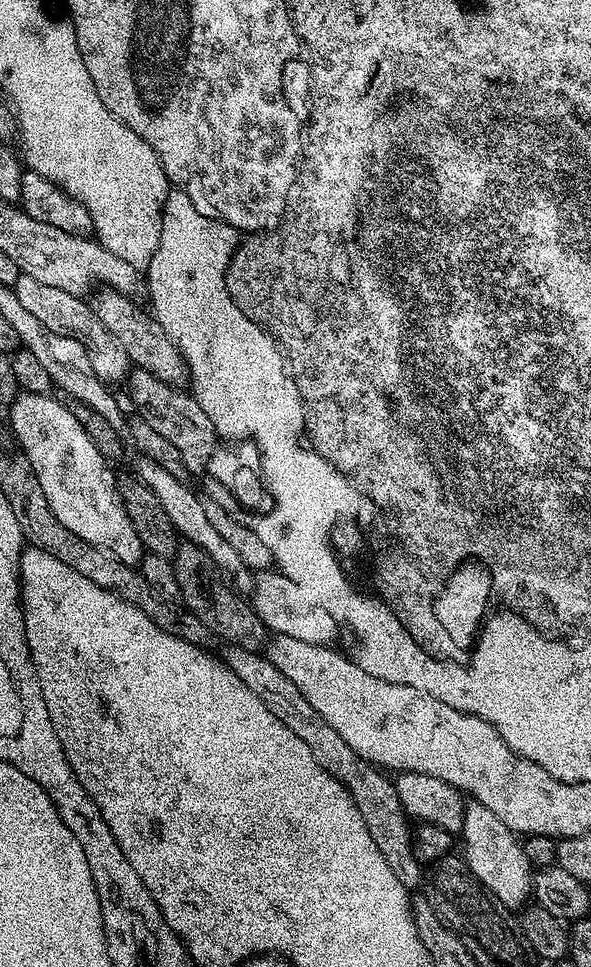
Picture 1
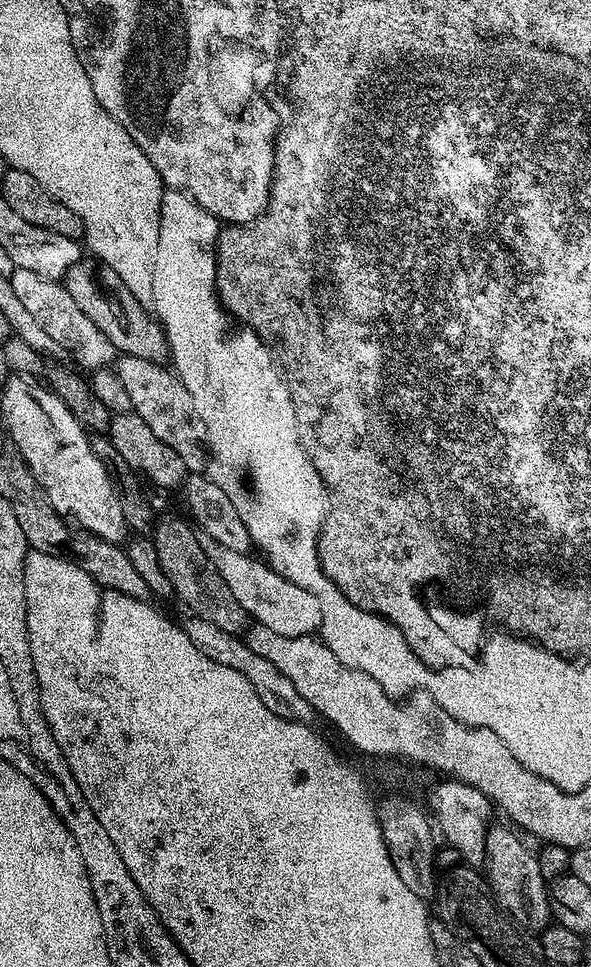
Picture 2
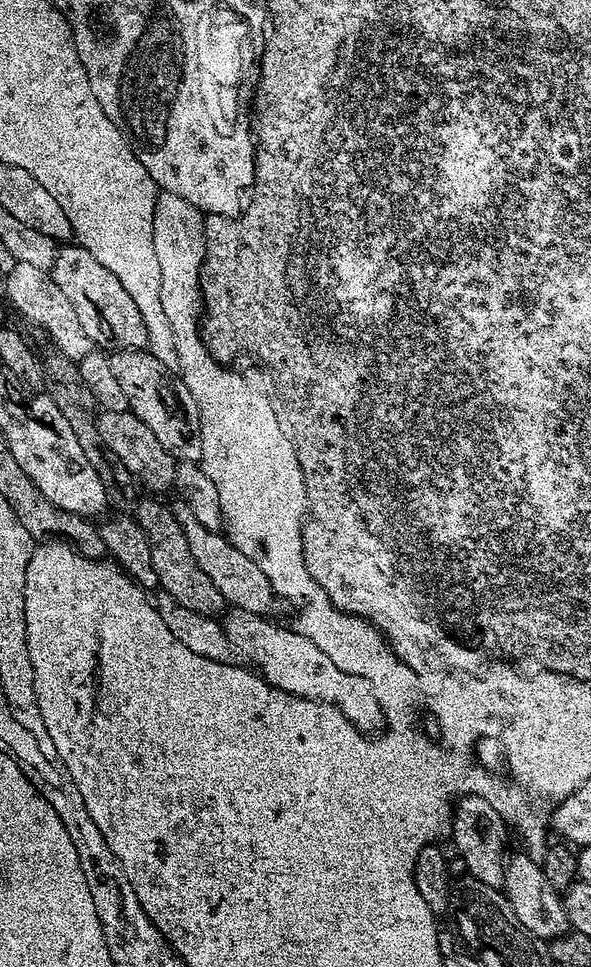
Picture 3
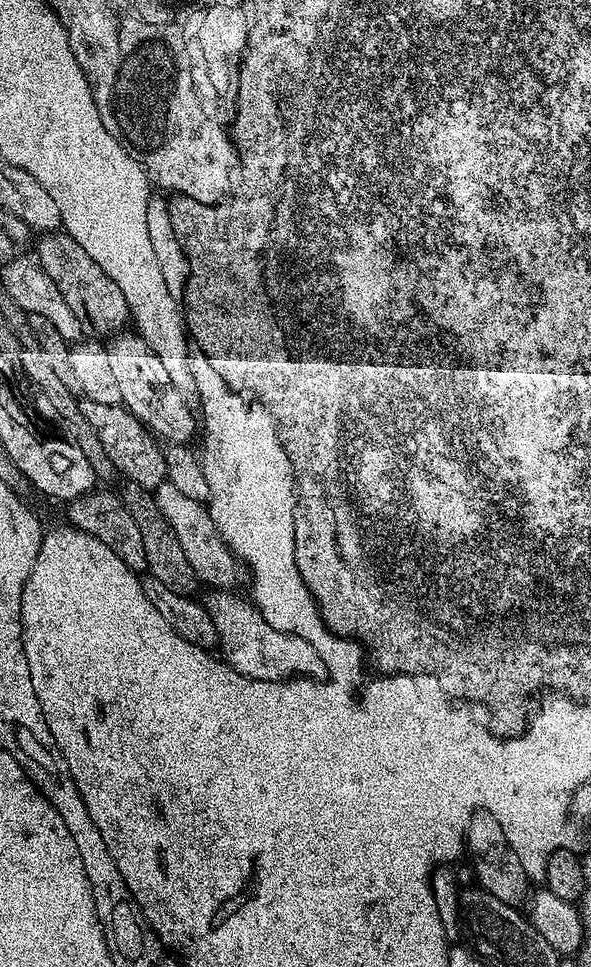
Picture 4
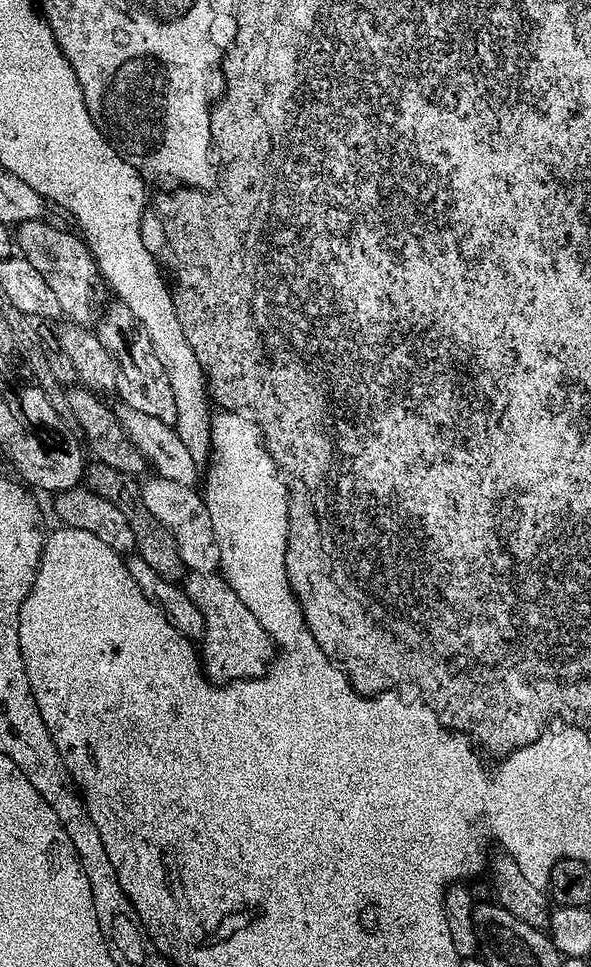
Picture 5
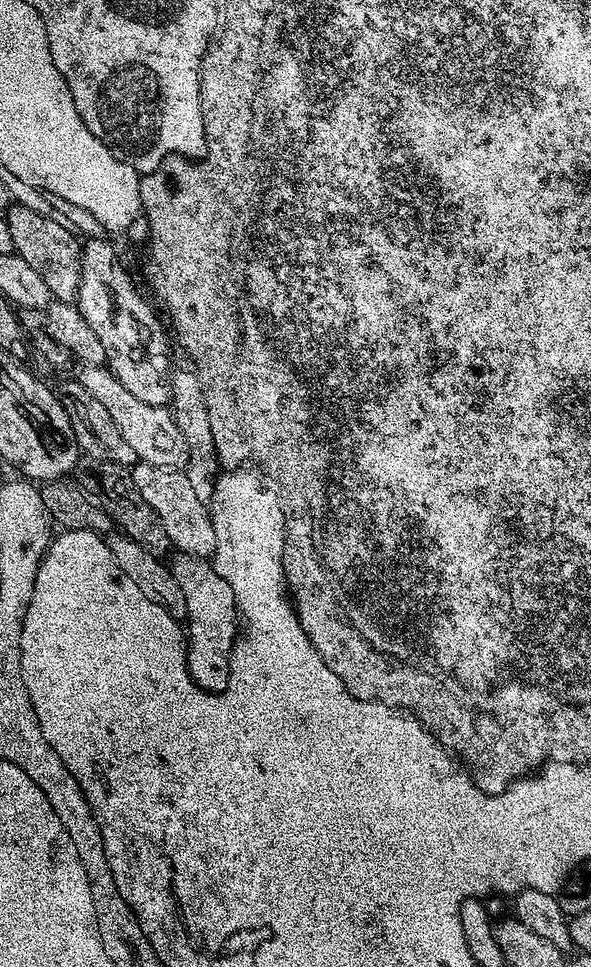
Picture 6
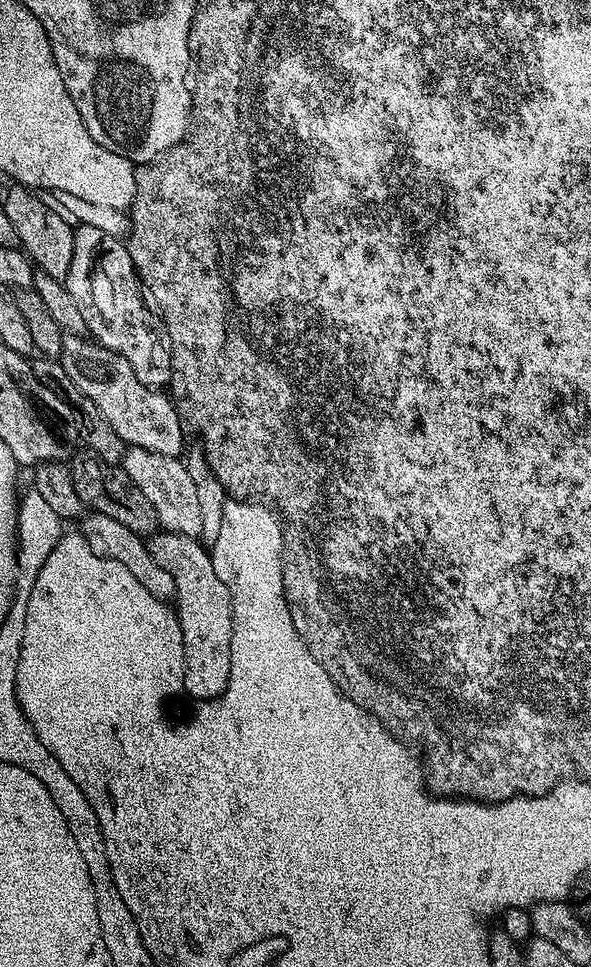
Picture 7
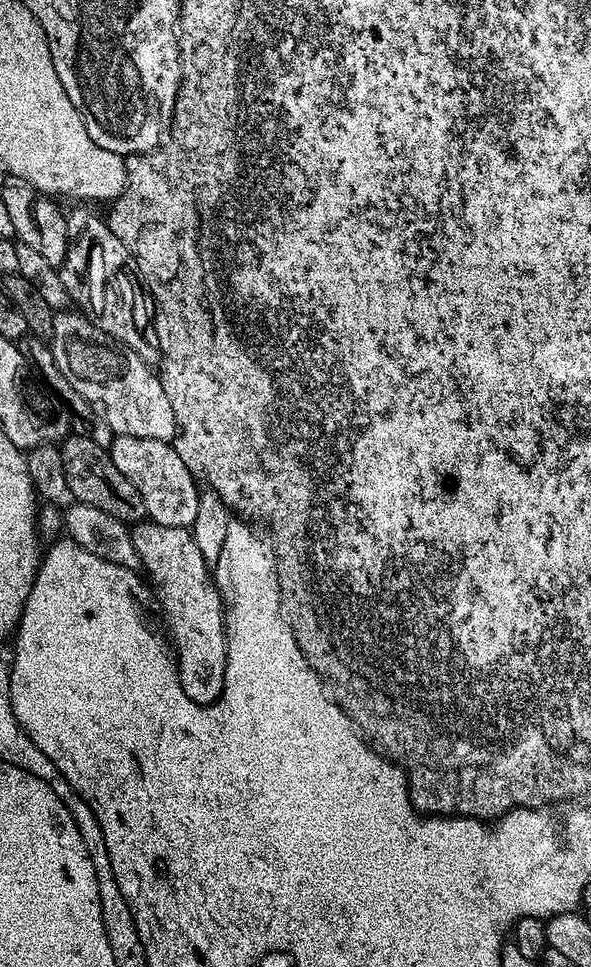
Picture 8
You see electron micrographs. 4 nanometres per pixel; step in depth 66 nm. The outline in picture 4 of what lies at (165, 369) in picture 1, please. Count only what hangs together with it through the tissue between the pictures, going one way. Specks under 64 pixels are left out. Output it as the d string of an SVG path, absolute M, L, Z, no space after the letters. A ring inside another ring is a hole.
M63 230L43 233L37 240L40 241L36 244L34 259L40 265L41 270L48 275L50 282L58 286L62 298L66 298L66 306L74 310L74 318L78 318L81 333L88 338L111 338L125 331L130 320L126 298L122 298L122 290L114 286L106 270L102 270L102 266L98 266L98 262L94 262L94 258L90 258L90 254L86 254L86 250L82 250L82 246L78 246L78 242L74 242L74 238L70 238Z

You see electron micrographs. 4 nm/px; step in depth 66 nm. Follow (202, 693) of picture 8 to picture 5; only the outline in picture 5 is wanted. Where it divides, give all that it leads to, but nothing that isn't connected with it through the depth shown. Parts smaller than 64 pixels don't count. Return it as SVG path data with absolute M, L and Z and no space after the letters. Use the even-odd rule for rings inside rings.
M188 572L182 581L185 594L198 606L204 623L204 634L198 644L198 655L204 675L221 686L234 680L255 680L269 671L278 649L272 643L272 632L264 629L259 615L242 602L239 591L216 572Z

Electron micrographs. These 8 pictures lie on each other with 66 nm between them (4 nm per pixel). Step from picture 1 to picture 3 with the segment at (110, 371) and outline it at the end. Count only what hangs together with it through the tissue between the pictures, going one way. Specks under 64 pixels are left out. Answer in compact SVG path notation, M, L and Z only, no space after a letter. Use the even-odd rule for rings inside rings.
M22 262L14 266L3 277L4 292L12 303L12 308L20 316L25 316L36 328L41 328L50 339L53 340L55 351L70 358L74 362L86 358L94 350L91 338L82 330L82 322L78 322L78 313L74 306L70 306L70 298L58 290L58 286L52 281L51 275L45 269L38 266L30 266L30 262Z

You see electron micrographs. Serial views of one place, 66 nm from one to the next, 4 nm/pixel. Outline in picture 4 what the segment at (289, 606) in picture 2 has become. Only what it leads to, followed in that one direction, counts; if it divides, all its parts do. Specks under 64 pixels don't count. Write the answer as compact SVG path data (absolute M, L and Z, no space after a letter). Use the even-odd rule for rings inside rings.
M167 482L158 485L154 495L158 510L162 510L162 518L170 522L170 530L174 530L197 581L201 585L209 584L207 587L212 590L231 589L232 583L239 578L240 572L242 573L242 564L218 534L207 507L201 501L182 494L174 485Z

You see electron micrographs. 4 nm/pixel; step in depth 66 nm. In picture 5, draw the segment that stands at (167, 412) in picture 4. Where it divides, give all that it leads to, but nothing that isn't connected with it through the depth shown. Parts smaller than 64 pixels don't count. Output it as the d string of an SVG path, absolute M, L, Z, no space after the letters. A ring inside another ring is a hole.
M113 303L113 308L108 313L103 313L98 327L95 329L96 336L106 346L106 350L113 356L116 363L117 384L115 391L120 394L119 399L130 405L134 410L142 410L142 414L151 414L162 422L170 425L176 423L176 411L174 410L174 390L170 390L170 378L158 376L164 368L158 368L158 362L150 356L150 342L144 338L134 344L132 332L122 332L120 326L130 322L130 310L125 304Z

